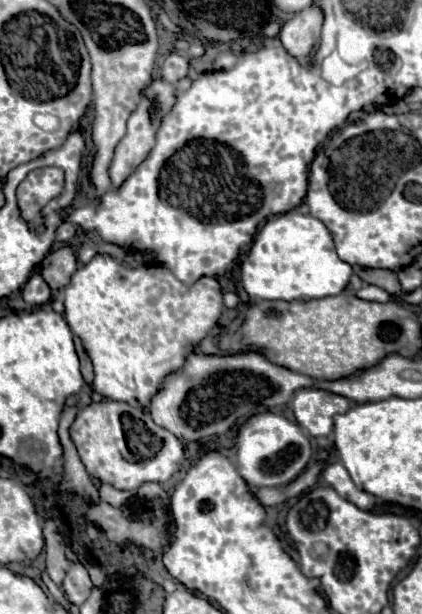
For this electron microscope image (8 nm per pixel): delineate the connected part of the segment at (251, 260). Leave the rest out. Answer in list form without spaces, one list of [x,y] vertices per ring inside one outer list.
[[[307,205],[273,216],[257,234],[249,254],[241,262],[241,282],[249,298],[261,300],[311,300],[335,296],[345,290],[353,268],[345,264],[333,244],[327,226],[306,213]]]

